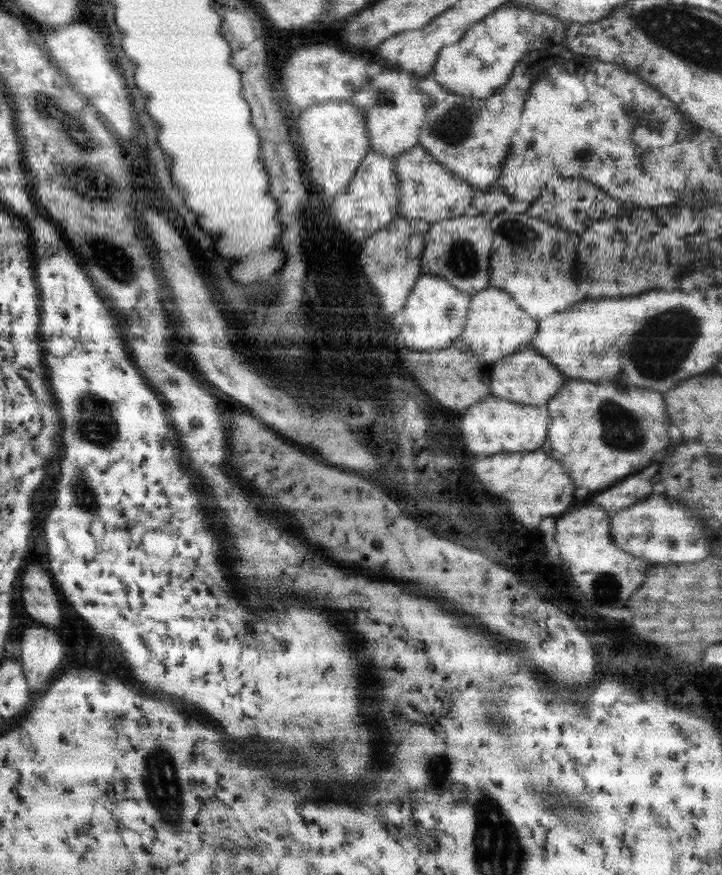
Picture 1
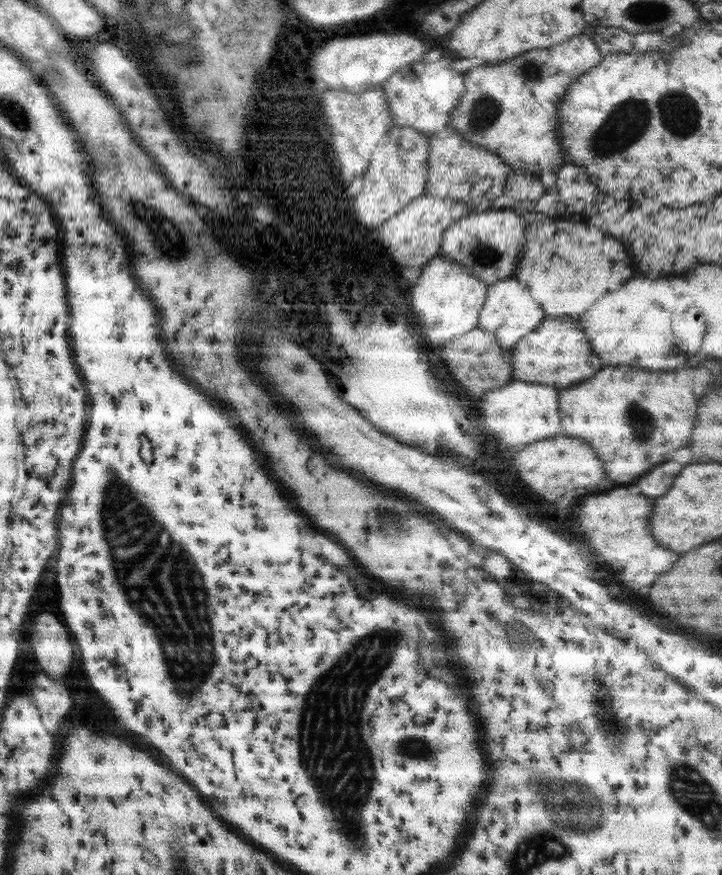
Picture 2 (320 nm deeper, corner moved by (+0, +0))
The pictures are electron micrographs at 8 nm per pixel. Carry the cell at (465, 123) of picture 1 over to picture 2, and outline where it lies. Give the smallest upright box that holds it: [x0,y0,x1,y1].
[447,32,602,176]

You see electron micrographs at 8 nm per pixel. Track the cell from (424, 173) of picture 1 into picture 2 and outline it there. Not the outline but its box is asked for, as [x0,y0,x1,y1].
[424,127,509,212]

